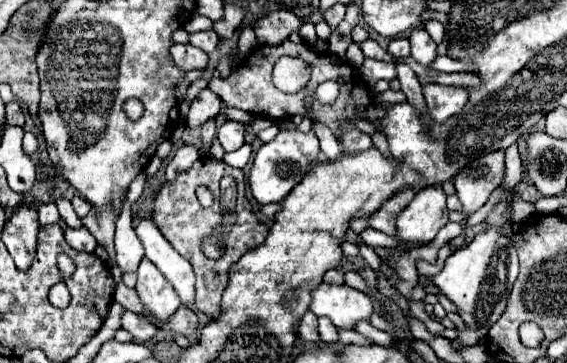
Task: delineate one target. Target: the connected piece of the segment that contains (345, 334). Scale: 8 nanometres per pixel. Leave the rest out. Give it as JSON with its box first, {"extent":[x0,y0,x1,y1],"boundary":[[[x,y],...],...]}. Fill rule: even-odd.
{"extent":[340,331,372,347],"boundary":[[[340,331],[340,341],[344,345],[360,345],[360,347],[366,347],[366,345],[372,345],[372,341],[368,337],[362,337],[360,333],[356,331]]]}

